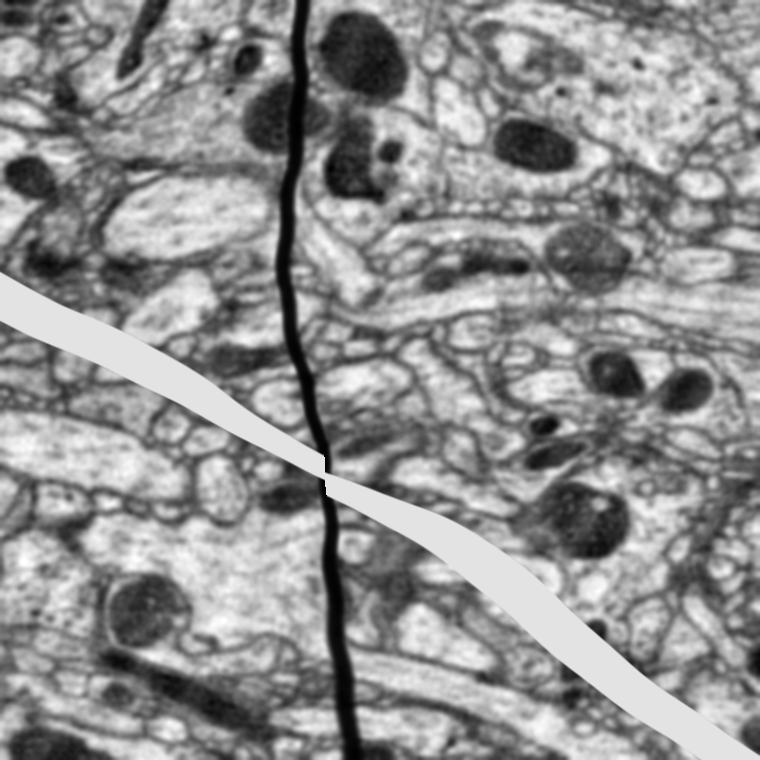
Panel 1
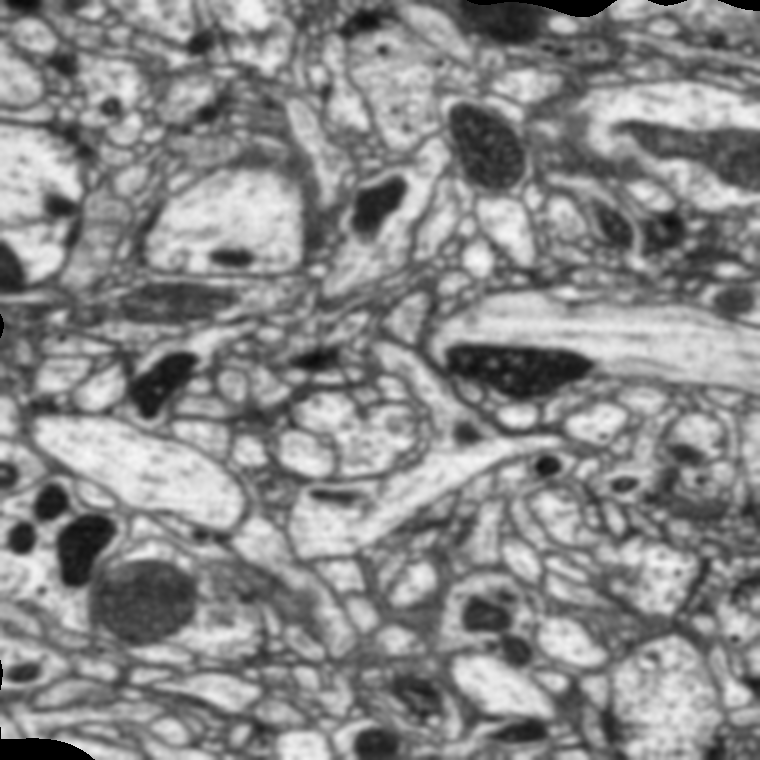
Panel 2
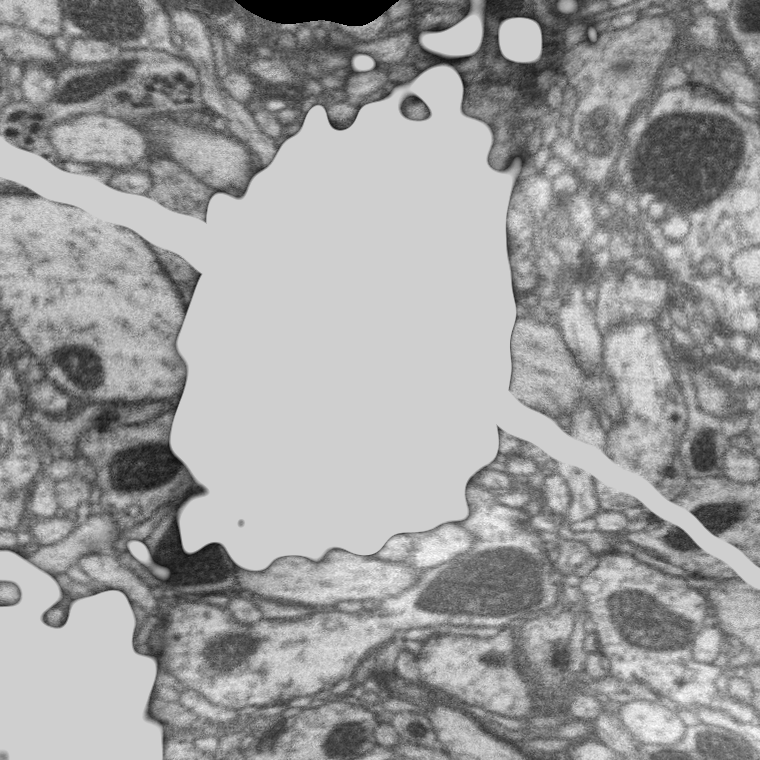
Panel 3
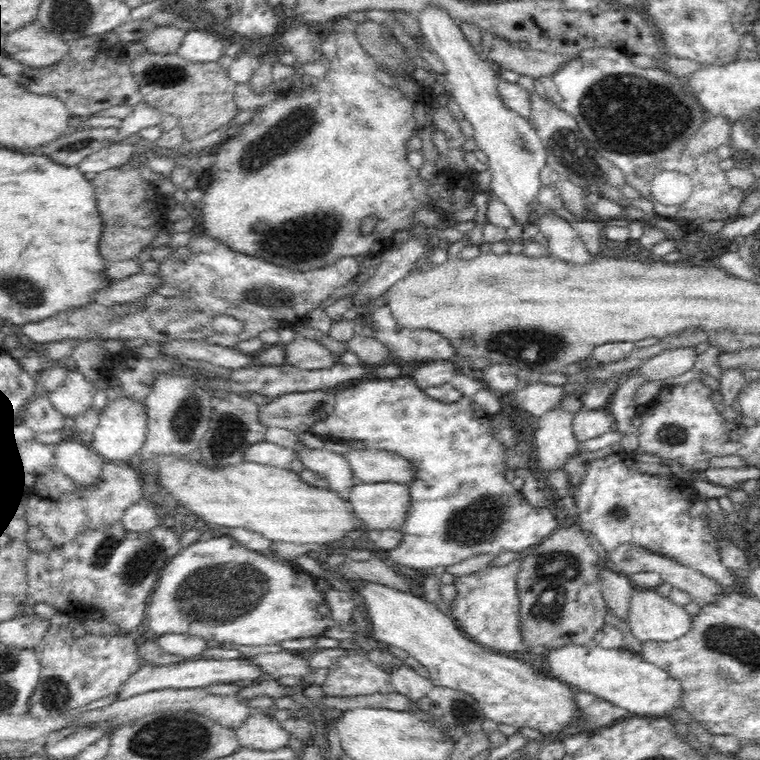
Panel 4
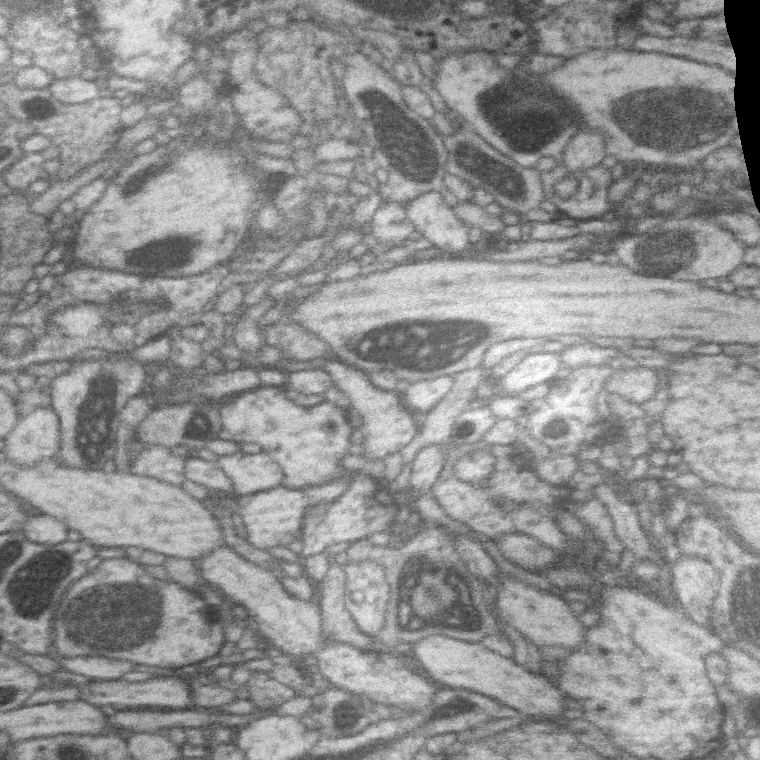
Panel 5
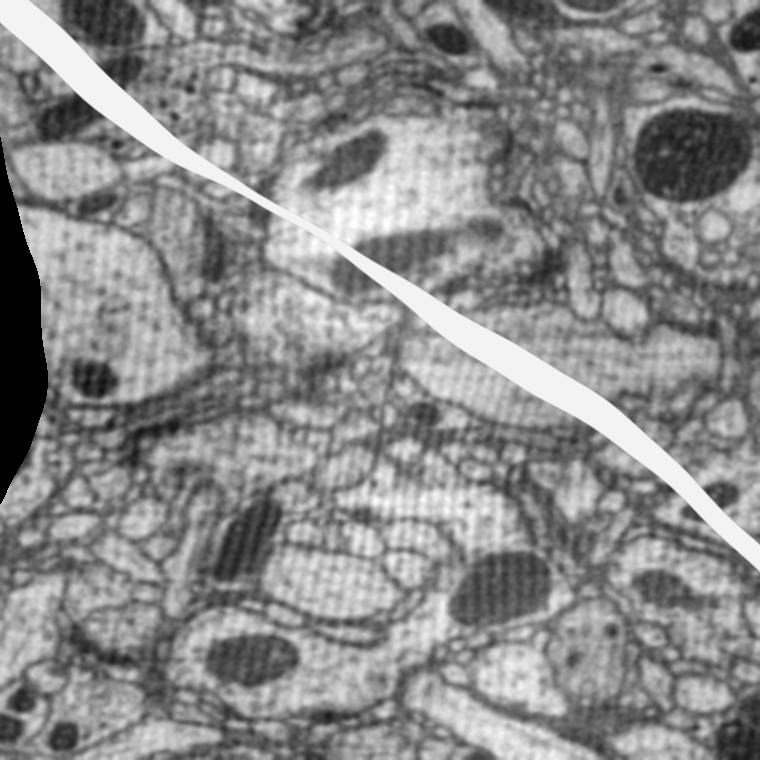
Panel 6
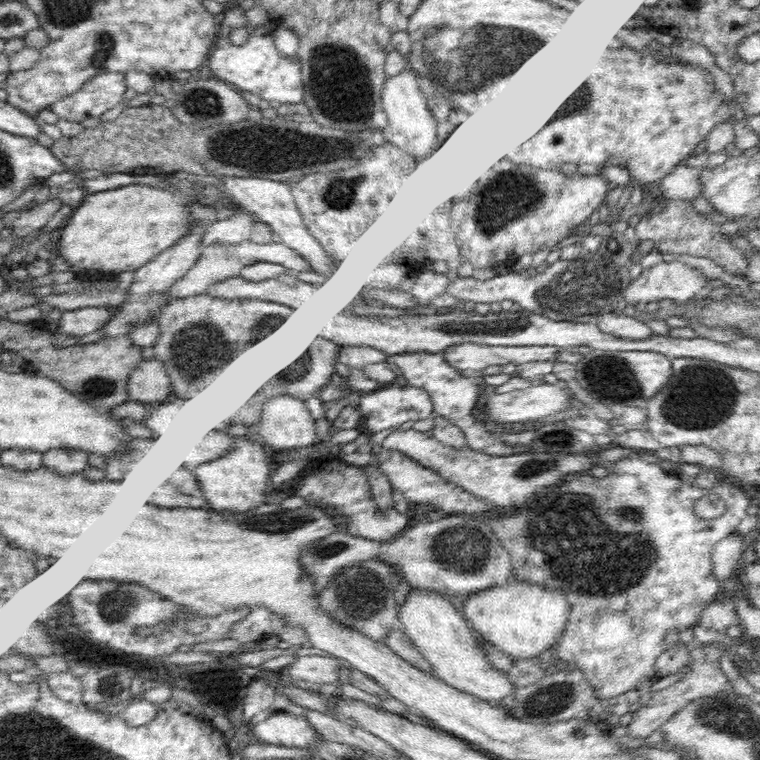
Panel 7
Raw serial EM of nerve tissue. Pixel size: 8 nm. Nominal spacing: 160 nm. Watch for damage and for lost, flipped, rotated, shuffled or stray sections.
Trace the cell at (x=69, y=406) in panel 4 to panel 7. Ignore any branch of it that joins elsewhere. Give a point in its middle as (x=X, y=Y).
(x=83, y=322)

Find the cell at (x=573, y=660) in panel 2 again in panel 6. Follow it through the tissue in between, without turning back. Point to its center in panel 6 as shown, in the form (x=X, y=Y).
(x=698, y=693)

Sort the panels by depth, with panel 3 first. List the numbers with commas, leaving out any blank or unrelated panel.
3, 6, 4, 5, 2, 1, 7

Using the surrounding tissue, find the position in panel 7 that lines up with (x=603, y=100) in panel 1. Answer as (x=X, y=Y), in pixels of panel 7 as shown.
(x=607, y=127)

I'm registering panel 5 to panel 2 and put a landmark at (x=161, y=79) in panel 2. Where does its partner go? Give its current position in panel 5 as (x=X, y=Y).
(x=59, y=118)

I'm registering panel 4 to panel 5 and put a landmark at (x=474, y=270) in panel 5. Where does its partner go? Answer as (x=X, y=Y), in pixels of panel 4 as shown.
(x=580, y=268)

